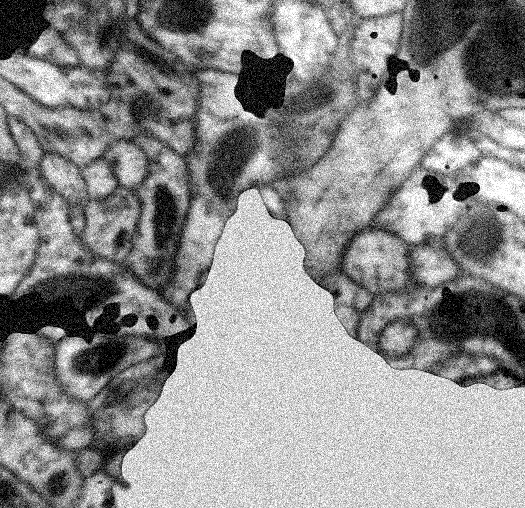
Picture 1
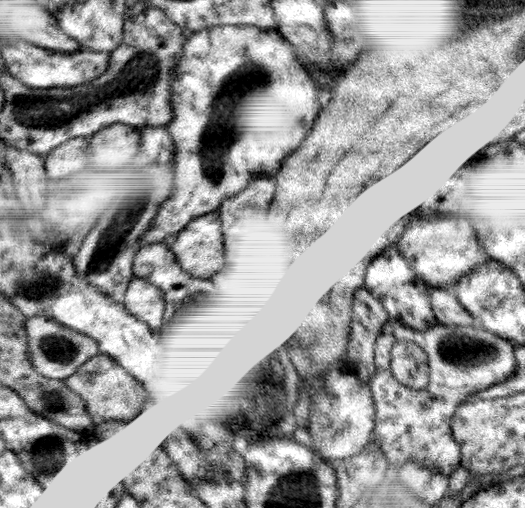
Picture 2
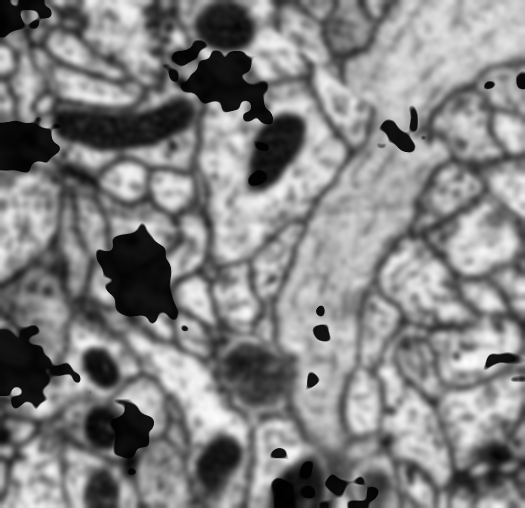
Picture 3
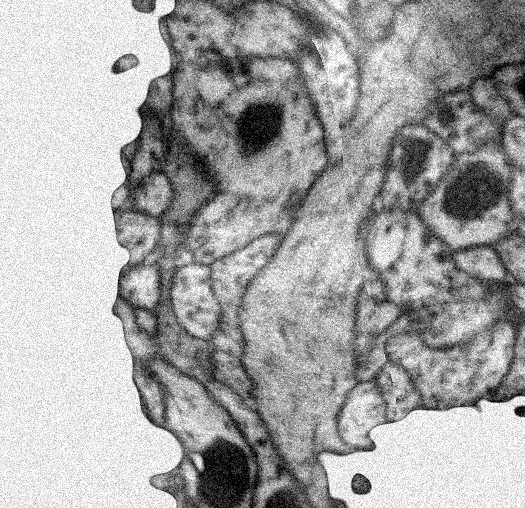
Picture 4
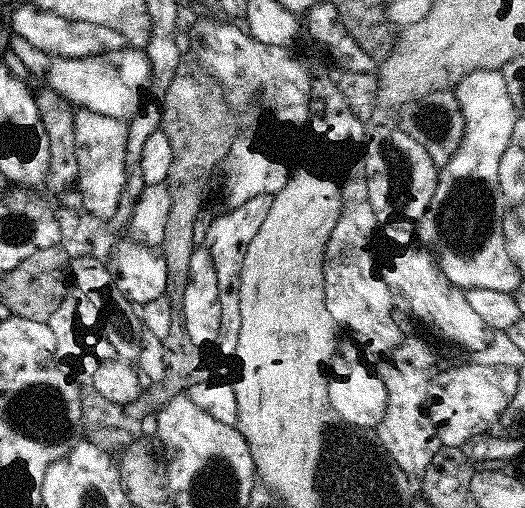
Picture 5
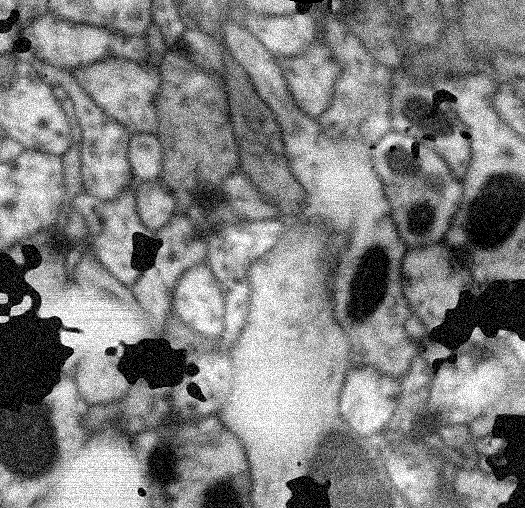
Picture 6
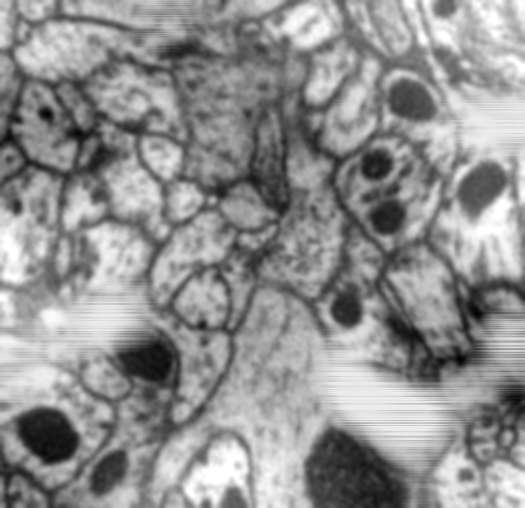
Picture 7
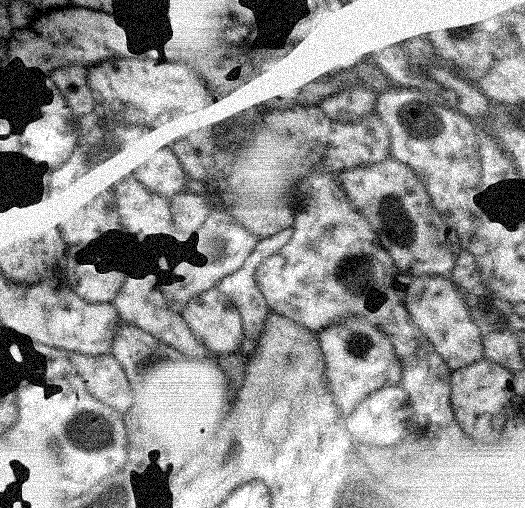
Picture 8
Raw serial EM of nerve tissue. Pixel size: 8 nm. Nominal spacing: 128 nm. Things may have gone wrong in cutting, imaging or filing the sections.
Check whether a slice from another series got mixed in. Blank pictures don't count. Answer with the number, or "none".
none

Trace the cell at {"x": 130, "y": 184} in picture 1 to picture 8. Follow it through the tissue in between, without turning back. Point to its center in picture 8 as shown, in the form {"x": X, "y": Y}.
{"x": 156, "y": 168}

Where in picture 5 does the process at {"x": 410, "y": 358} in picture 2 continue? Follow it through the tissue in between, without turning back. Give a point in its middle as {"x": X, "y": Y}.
{"x": 468, "y": 399}

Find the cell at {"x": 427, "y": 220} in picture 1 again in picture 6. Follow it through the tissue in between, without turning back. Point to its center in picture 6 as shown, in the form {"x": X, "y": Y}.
{"x": 495, "y": 221}

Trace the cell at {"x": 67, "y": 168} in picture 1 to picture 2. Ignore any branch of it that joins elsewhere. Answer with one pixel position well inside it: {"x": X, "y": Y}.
{"x": 29, "y": 178}

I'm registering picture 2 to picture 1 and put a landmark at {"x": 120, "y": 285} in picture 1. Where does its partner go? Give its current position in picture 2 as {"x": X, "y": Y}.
{"x": 72, "y": 278}

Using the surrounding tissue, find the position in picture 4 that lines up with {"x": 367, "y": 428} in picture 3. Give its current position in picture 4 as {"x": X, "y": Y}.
{"x": 354, "y": 441}

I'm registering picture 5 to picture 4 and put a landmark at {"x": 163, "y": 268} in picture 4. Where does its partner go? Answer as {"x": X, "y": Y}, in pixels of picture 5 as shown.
{"x": 172, "y": 255}

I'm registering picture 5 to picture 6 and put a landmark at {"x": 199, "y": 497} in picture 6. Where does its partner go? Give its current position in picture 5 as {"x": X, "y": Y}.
{"x": 200, "y": 494}

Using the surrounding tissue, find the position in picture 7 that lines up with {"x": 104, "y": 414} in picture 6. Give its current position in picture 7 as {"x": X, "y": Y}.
{"x": 118, "y": 409}

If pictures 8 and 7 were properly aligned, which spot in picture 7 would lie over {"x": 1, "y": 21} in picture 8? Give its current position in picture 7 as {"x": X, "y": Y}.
{"x": 6, "y": 34}

